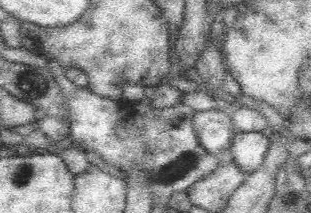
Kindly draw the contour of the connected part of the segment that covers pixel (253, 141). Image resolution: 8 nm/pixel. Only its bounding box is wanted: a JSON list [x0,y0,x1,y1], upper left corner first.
[229,131,271,173]

